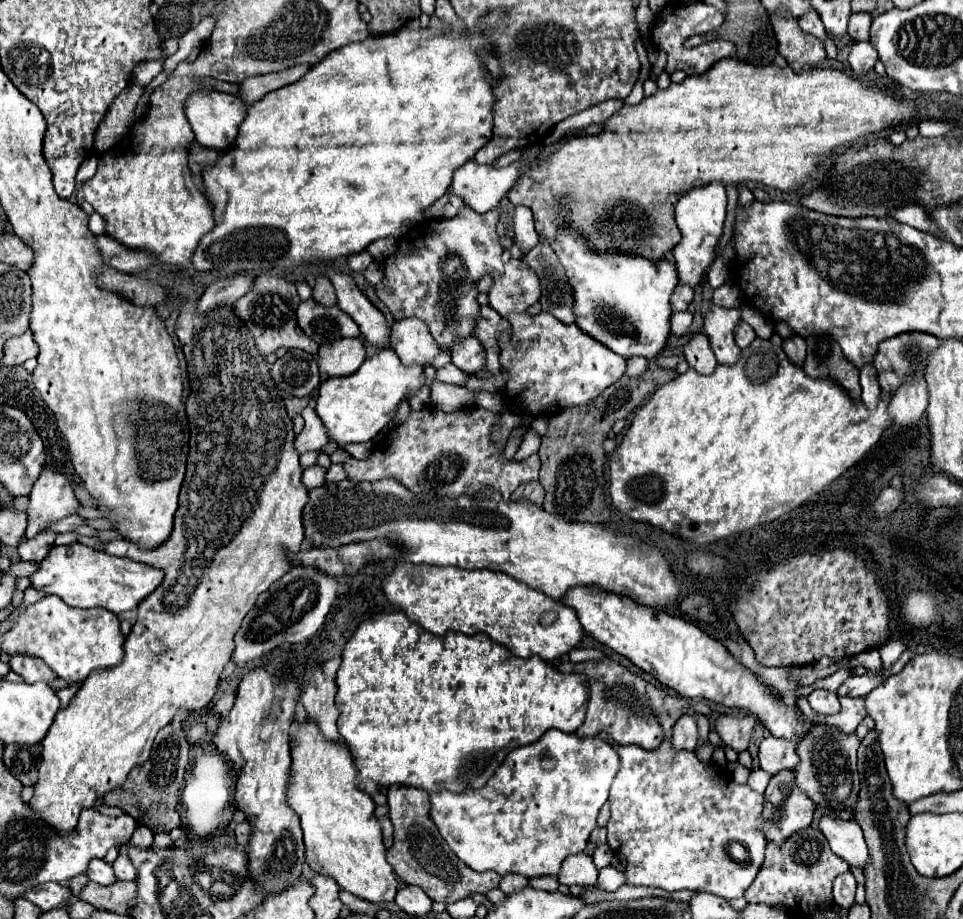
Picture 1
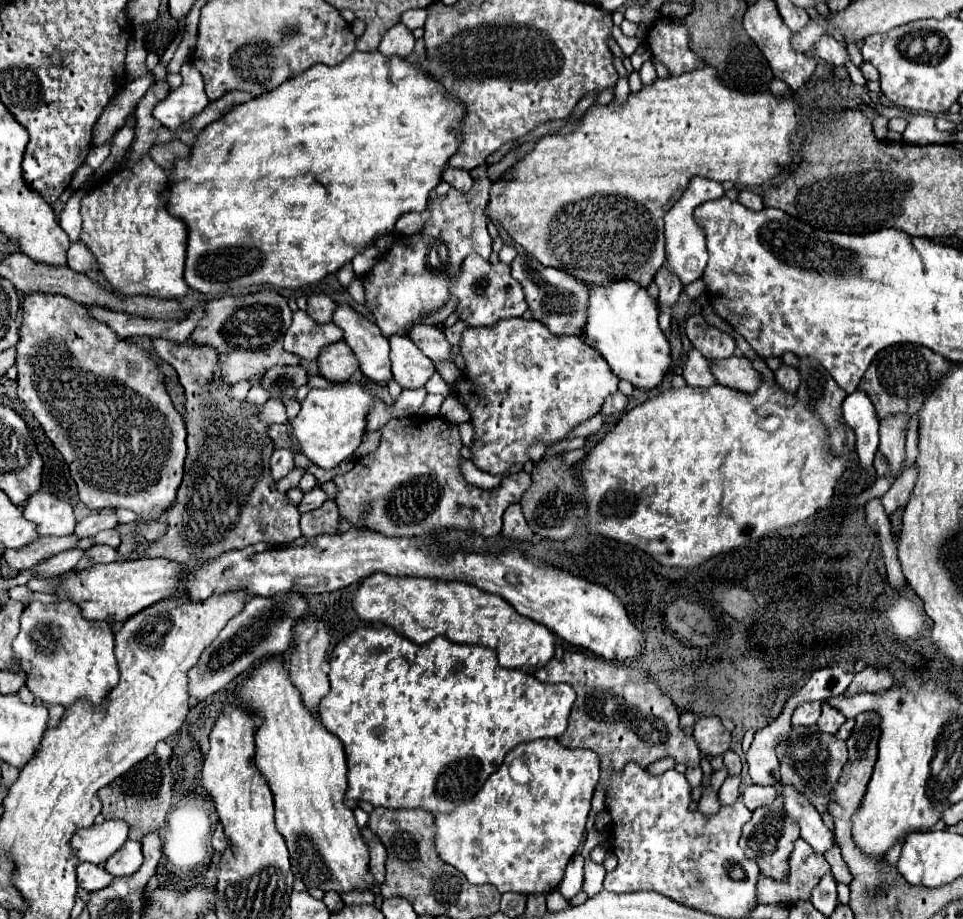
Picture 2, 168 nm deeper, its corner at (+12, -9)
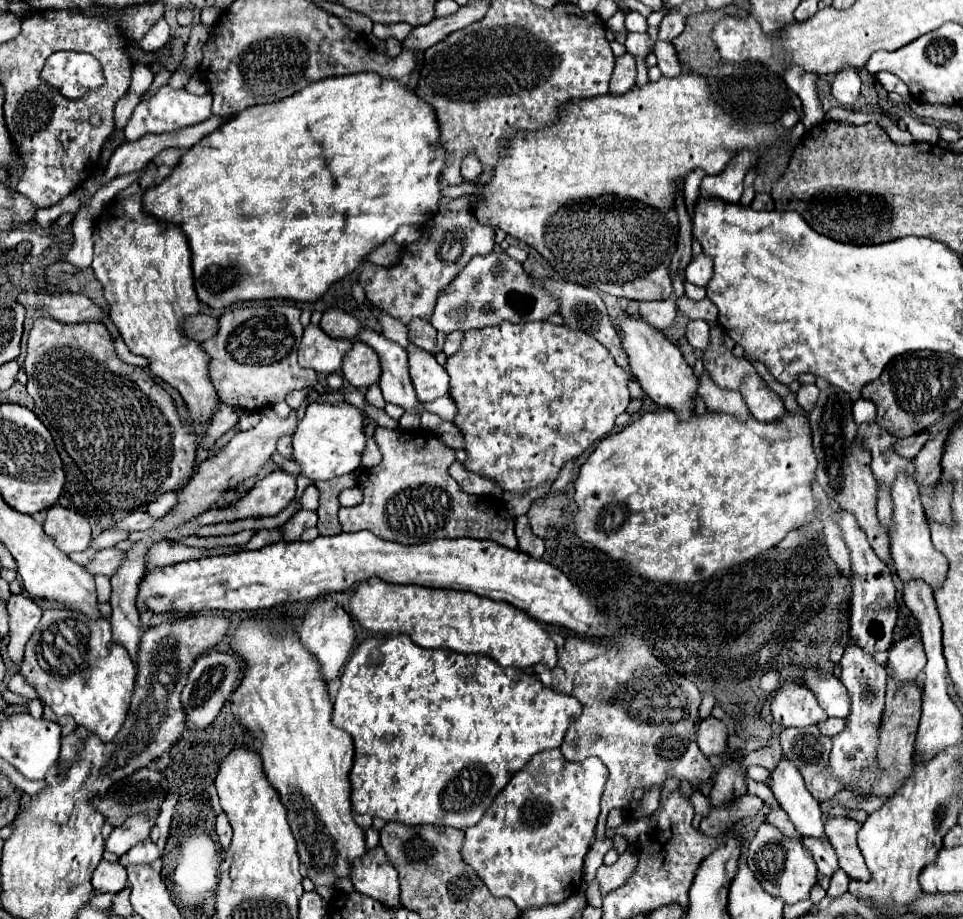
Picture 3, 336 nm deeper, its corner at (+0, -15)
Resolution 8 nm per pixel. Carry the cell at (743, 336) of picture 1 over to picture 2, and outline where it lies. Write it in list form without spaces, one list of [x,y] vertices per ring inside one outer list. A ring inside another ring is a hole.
[[[692,315],[686,321],[686,335],[692,341],[692,345],[700,351],[702,347],[702,355],[708,361],[714,359],[726,359],[732,357],[734,353],[734,339],[730,335],[726,335],[724,331],[720,331],[718,327],[710,327],[702,315]]]

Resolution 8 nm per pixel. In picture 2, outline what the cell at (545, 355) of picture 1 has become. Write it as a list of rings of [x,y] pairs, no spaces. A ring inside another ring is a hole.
[[[510,317],[492,327],[468,327],[462,333],[460,355],[464,369],[454,385],[456,397],[470,413],[474,441],[470,445],[472,463],[492,475],[506,475],[514,465],[530,461],[528,449],[536,443],[554,445],[562,441],[576,425],[594,417],[606,397],[616,393],[618,377],[610,371],[604,357],[588,347],[584,339],[570,335],[552,335],[540,321]]]

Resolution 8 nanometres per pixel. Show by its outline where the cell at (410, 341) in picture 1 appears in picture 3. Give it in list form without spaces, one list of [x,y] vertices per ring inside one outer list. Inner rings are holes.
[[[410,343],[408,345],[408,365],[410,365],[410,377],[414,383],[414,391],[420,403],[434,401],[438,397],[448,395],[450,377],[446,369],[438,365],[432,353]]]

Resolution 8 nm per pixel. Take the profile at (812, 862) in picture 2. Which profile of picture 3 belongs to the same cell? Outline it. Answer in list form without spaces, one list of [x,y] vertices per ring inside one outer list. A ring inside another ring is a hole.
[[[804,837],[802,839],[804,847],[808,851],[812,851],[812,859],[816,861],[818,867],[818,875],[822,877],[832,877],[840,867],[838,867],[838,859],[836,859],[836,851],[834,847],[824,841],[824,839],[812,839],[812,837]]]

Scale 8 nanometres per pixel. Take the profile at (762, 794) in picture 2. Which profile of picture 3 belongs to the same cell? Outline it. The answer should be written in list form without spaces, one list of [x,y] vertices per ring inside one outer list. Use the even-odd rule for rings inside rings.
[[[770,807],[766,821],[768,821],[768,823],[772,823],[774,827],[778,827],[778,829],[784,829],[790,837],[800,839],[800,833],[796,833],[796,831],[794,831],[794,827],[792,827],[792,823],[790,823],[790,819],[788,819],[788,815],[786,815],[786,811],[784,811],[782,807],[776,807],[776,809],[774,809],[774,807]]]

